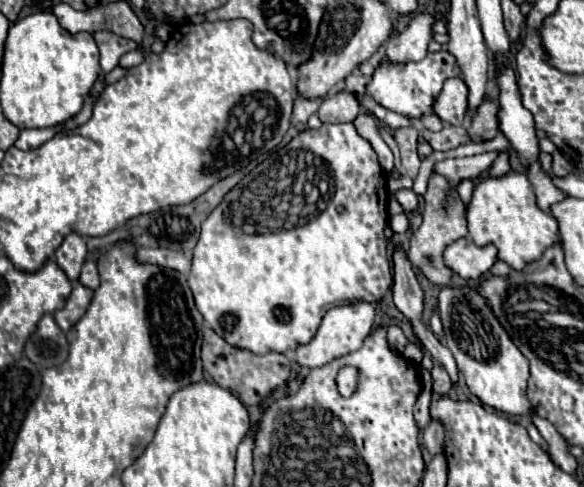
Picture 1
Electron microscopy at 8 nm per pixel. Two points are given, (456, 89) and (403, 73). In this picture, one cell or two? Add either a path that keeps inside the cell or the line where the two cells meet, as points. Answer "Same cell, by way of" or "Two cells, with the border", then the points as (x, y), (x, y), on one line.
Two cells, with the border (433, 113), (432, 104), (434, 100), (437, 100), (438, 94), (442, 91), (446, 80), (453, 77), (461, 77)

